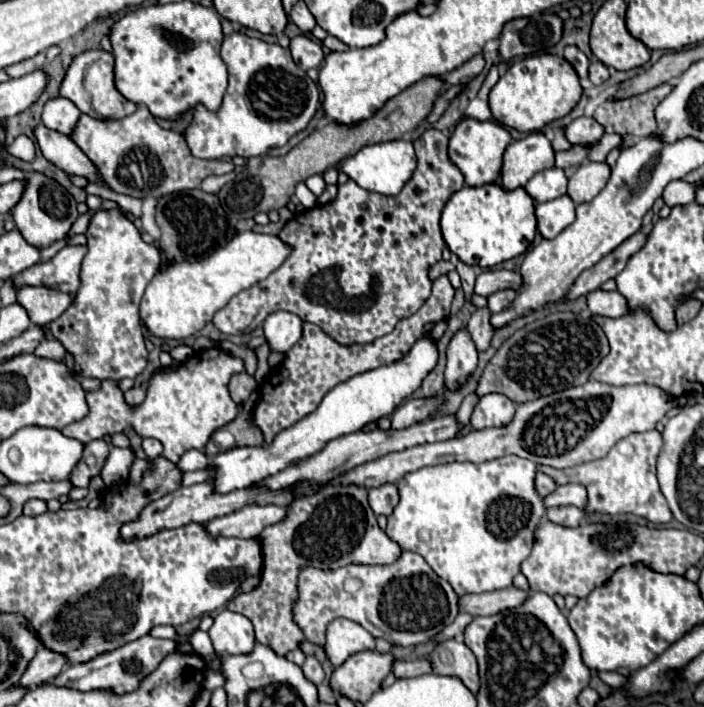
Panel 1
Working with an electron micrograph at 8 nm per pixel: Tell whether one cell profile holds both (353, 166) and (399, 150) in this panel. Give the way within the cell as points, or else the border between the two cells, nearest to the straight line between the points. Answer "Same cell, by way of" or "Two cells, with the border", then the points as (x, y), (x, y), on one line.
Same cell, by way of (376, 157)

